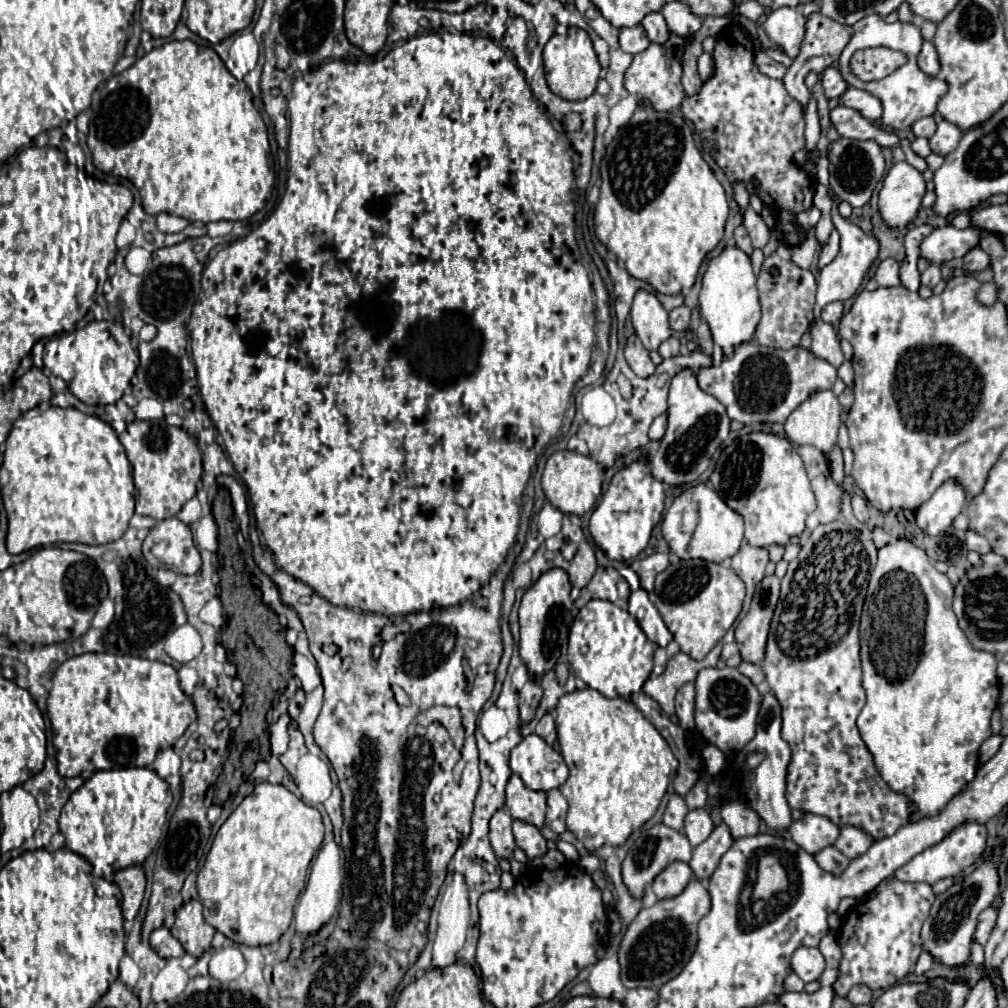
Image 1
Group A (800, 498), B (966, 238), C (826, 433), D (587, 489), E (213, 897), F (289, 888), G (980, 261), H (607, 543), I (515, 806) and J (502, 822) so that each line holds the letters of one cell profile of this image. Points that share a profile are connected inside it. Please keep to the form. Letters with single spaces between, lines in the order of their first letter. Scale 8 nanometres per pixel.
A
B
C
D
E F
G
H
I
J

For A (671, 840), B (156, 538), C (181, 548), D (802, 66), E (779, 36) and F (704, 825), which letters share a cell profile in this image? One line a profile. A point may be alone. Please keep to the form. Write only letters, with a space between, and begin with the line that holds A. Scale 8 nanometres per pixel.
A
B C
D
E
F

